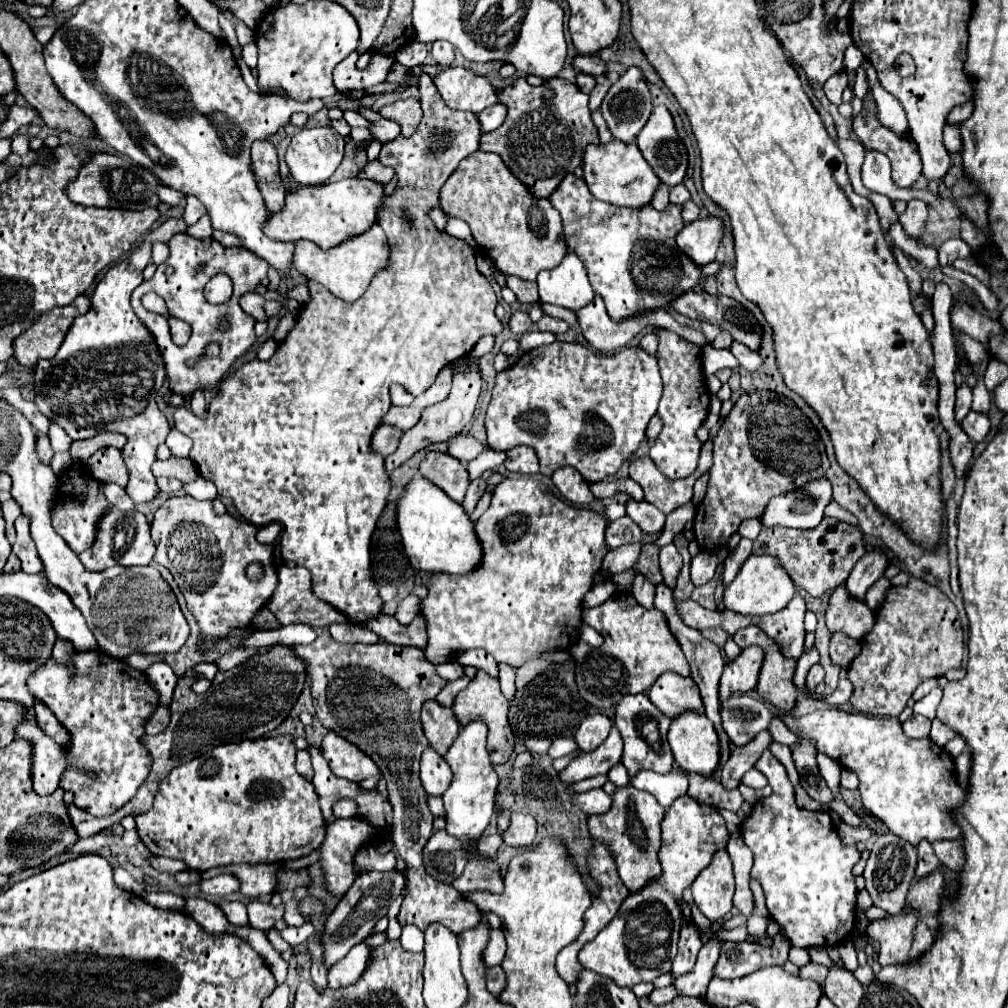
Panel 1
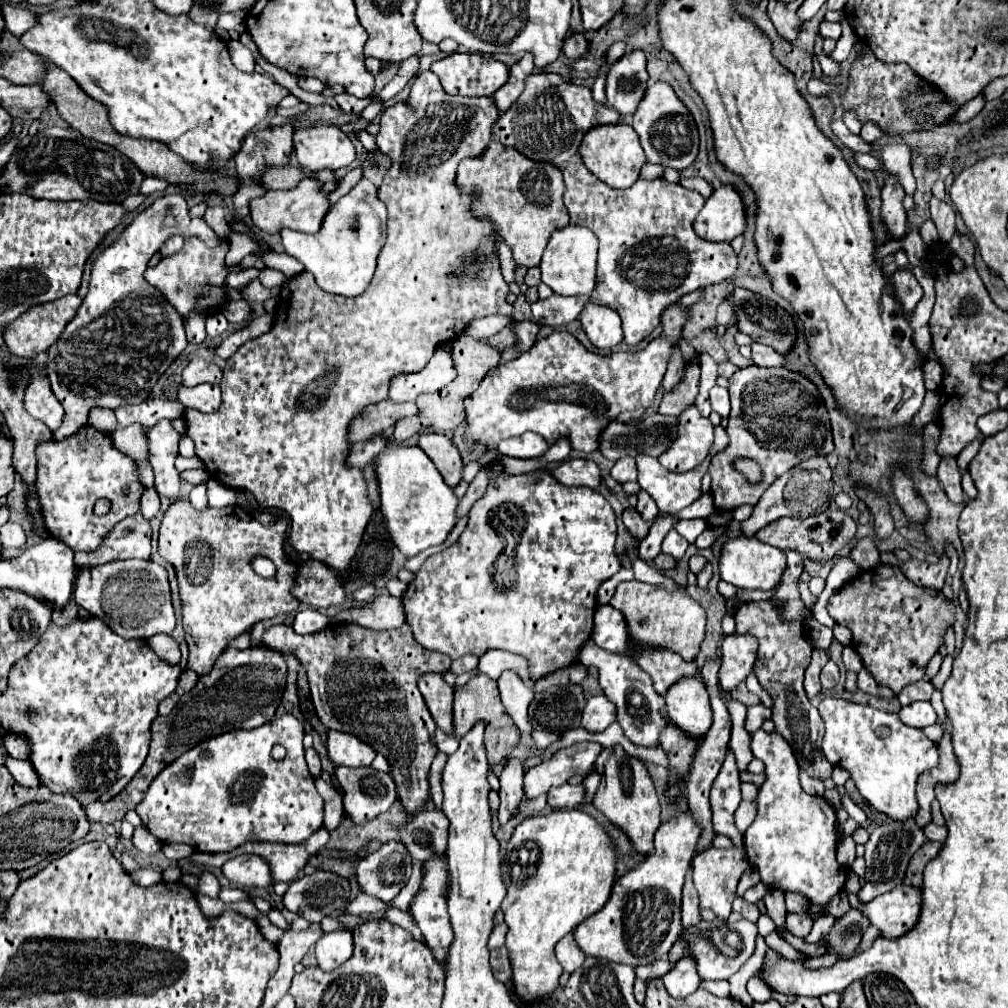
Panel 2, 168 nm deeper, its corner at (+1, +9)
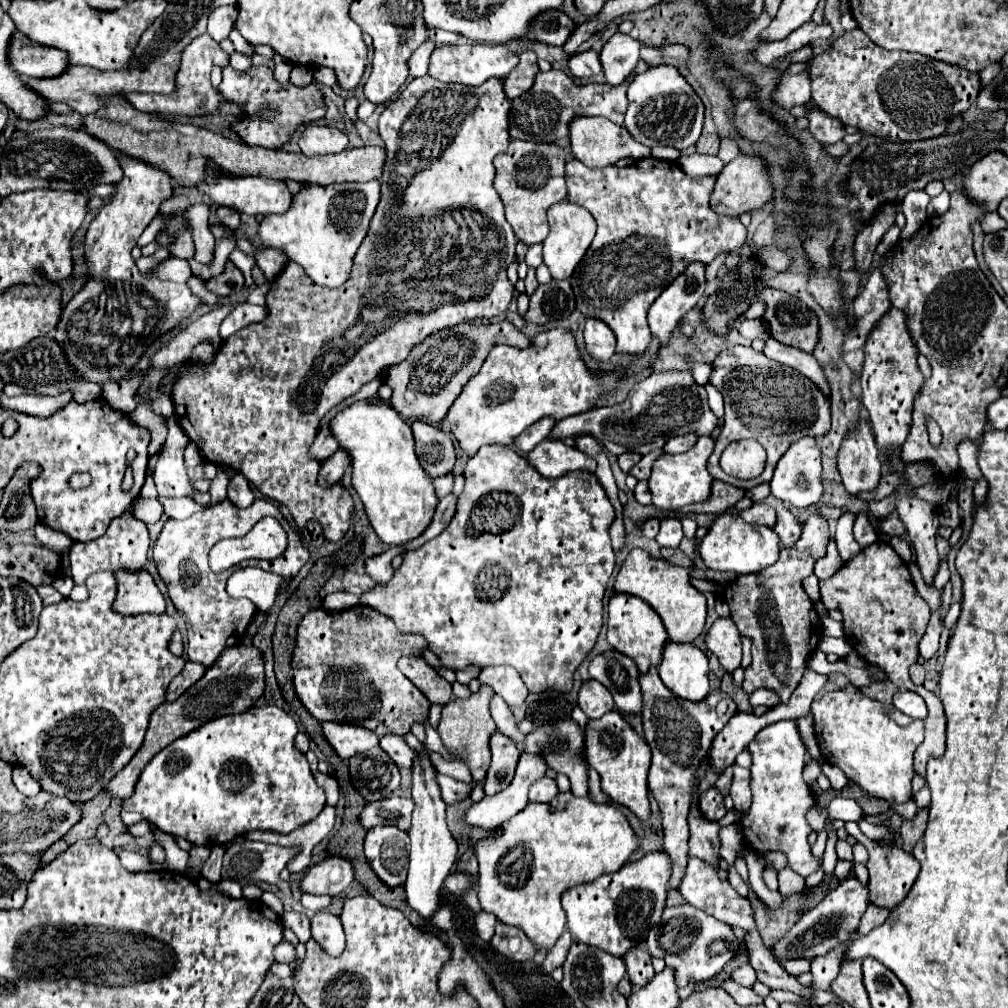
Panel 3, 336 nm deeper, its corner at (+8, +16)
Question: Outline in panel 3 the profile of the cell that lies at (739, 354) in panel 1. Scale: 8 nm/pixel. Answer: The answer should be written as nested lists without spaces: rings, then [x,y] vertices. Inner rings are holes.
[[[769,338],[765,342],[765,350],[763,354],[779,364],[785,364],[785,366],[791,366],[795,370],[799,370],[803,376],[807,376],[809,380],[813,380],[821,390],[825,390],[825,394],[829,394],[829,388],[827,388],[827,380],[825,380],[825,374],[823,374],[823,368],[817,364],[817,360],[803,352],[803,350],[797,350],[793,346],[785,346],[773,338]]]

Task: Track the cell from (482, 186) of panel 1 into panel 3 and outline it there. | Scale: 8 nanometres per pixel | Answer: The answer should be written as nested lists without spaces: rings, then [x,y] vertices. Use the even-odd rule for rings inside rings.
[[[511,140],[509,148],[495,156],[495,190],[499,192],[507,222],[519,242],[533,246],[541,244],[549,234],[547,210],[567,198],[565,186],[565,152],[557,144],[533,144]]]

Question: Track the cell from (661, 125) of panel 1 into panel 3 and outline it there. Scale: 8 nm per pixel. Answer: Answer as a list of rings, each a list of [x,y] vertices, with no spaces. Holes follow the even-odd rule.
[[[661,64],[637,74],[627,88],[627,98],[629,108],[625,114],[625,128],[643,146],[671,146],[683,152],[697,142],[703,126],[703,104],[673,66]]]

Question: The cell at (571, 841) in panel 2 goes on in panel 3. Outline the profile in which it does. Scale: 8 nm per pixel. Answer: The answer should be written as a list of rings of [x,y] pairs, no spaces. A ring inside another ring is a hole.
[[[571,792],[557,794],[547,804],[527,804],[519,814],[501,826],[503,834],[495,842],[485,838],[477,844],[479,858],[479,902],[485,912],[493,912],[501,924],[521,928],[537,950],[549,952],[565,928],[565,914],[559,906],[567,888],[587,884],[603,874],[617,872],[637,848],[637,836],[633,834],[627,818],[611,804],[595,804],[587,796],[577,798]]]

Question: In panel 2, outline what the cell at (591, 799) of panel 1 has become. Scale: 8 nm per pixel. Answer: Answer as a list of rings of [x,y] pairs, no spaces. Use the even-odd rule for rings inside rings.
[[[564,783],[560,787],[554,787],[548,791],[548,807],[552,809],[572,809],[578,807],[584,799],[584,787],[582,785],[570,785]]]

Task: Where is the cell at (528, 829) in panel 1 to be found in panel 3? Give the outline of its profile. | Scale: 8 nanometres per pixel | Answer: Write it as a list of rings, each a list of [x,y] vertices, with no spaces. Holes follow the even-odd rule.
[[[495,732],[491,736],[491,754],[493,760],[485,778],[485,796],[495,796],[503,788],[507,788],[507,784],[511,784],[521,750],[511,738]]]

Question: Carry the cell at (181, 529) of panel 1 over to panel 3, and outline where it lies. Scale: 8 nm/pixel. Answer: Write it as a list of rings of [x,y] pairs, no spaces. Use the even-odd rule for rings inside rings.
[[[223,500],[219,504],[213,504],[201,510],[199,514],[193,514],[187,520],[169,518],[165,522],[153,548],[153,562],[167,584],[171,602],[175,604],[179,616],[183,616],[187,622],[187,656],[191,662],[199,662],[209,668],[227,646],[237,644],[241,640],[251,616],[255,614],[255,606],[251,604],[251,600],[235,600],[225,592],[225,584],[227,584],[227,578],[233,574],[233,568],[221,574],[211,572],[207,554],[217,540],[245,536],[265,516],[273,516],[283,526],[283,530],[287,532],[289,544],[281,556],[273,560],[253,560],[251,564],[267,572],[281,574],[285,580],[291,580],[299,574],[303,564],[309,560],[309,550],[301,544],[299,536],[289,526],[289,522],[279,512],[279,508],[269,500],[255,500],[253,506],[245,510],[237,508],[231,500]]]

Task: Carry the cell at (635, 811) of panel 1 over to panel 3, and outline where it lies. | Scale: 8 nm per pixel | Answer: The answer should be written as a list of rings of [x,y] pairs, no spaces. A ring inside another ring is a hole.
[[[607,712],[599,720],[589,720],[587,724],[587,748],[585,762],[595,768],[601,776],[601,790],[615,802],[629,808],[639,820],[647,820],[649,810],[649,788],[647,788],[647,772],[651,764],[651,750],[641,740],[635,730],[627,724],[627,720],[617,712]]]

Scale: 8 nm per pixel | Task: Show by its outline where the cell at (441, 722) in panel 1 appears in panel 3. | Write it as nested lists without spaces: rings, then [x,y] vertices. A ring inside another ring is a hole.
[[[407,656],[399,660],[399,670],[427,696],[431,704],[447,704],[453,696],[451,684],[441,678],[423,658]]]

